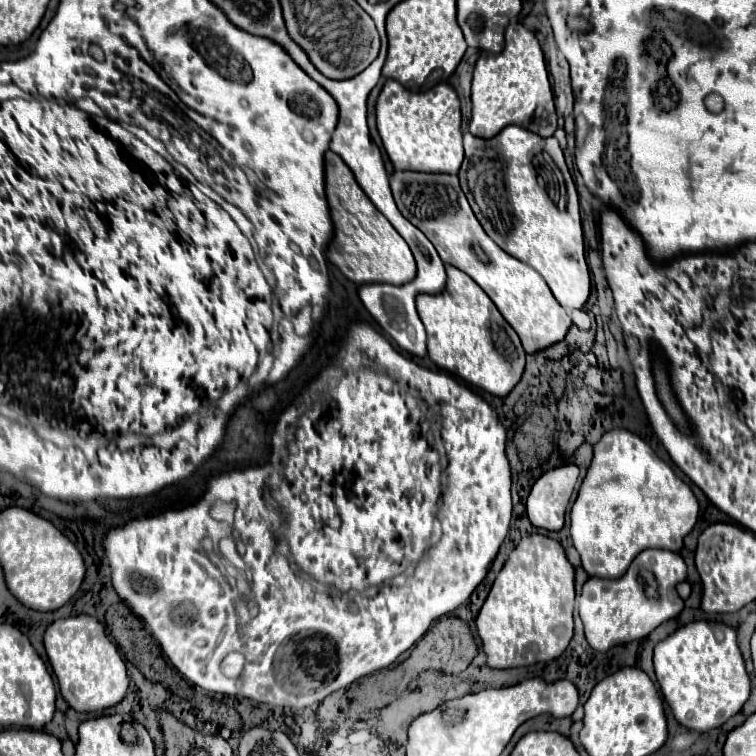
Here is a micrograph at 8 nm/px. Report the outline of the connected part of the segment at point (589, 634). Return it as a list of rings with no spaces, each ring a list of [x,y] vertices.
[[[646,549],[642,551],[630,565],[630,569],[620,579],[600,579],[600,577],[588,577],[588,581],[582,587],[580,595],[580,619],[584,623],[586,641],[594,651],[606,653],[610,647],[624,645],[630,641],[638,641],[648,637],[658,625],[664,621],[670,621],[680,615],[684,609],[684,601],[676,593],[676,583],[686,579],[686,563],[684,559],[668,549]]]

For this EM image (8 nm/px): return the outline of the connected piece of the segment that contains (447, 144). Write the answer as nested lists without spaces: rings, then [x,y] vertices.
[[[388,79],[376,101],[376,121],[388,159],[402,171],[456,175],[462,159],[460,101],[448,83],[438,83],[424,93],[412,93],[398,81]]]

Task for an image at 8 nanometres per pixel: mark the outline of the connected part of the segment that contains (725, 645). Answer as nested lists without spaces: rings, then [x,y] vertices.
[[[694,621],[654,647],[654,671],[676,721],[694,731],[722,727],[750,697],[750,677],[736,643],[736,631],[718,621]]]

